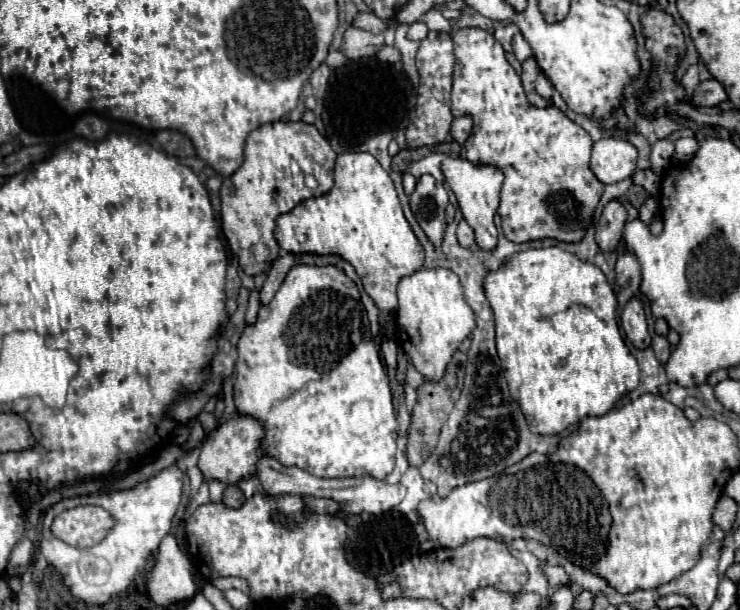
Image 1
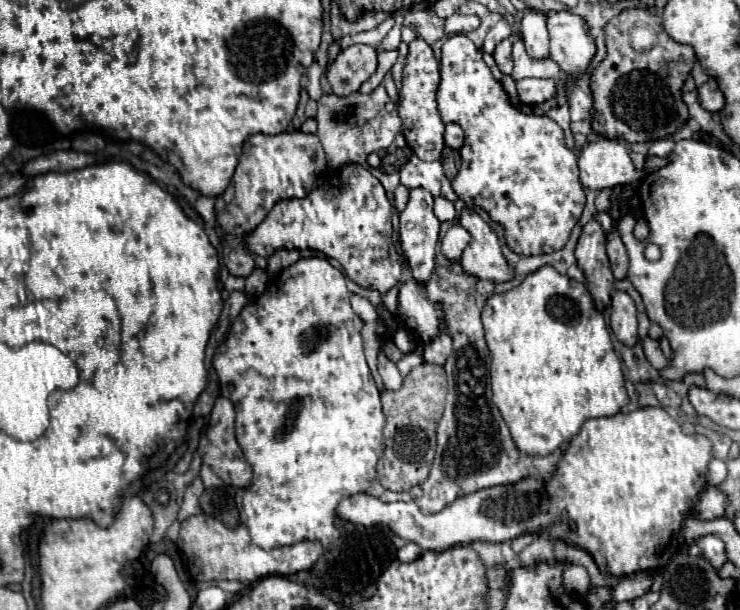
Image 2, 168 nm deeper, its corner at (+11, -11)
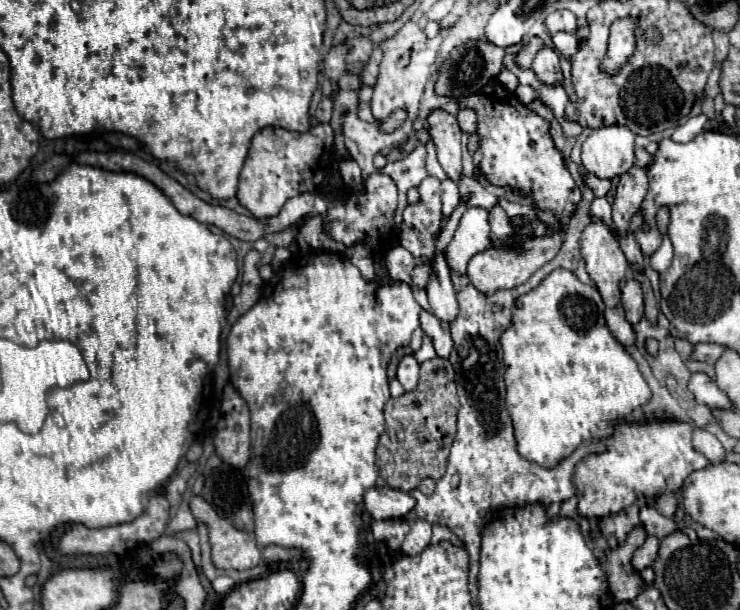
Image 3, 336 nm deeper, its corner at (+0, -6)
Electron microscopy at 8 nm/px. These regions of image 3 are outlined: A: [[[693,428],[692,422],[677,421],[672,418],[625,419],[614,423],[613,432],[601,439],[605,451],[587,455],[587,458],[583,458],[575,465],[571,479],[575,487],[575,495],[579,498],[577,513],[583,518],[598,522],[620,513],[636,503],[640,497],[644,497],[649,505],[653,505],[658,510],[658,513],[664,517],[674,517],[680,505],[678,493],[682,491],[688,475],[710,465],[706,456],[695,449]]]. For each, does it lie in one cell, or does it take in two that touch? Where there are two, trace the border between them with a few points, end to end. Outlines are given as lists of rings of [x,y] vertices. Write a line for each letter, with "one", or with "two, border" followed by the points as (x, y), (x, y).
A: one

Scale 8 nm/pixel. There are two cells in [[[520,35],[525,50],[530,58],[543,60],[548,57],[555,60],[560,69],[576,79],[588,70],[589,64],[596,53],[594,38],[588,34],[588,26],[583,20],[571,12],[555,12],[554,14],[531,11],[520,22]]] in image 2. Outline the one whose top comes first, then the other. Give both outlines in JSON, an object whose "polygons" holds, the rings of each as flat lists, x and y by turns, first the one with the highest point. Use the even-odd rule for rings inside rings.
{"polygons":[[[531,11,520,23,519,38,529,57,535,60,547,59,550,54,547,14]],[[571,12,549,13,549,57,560,69,576,79,588,70,596,53,594,38,588,34,588,26]]]}

